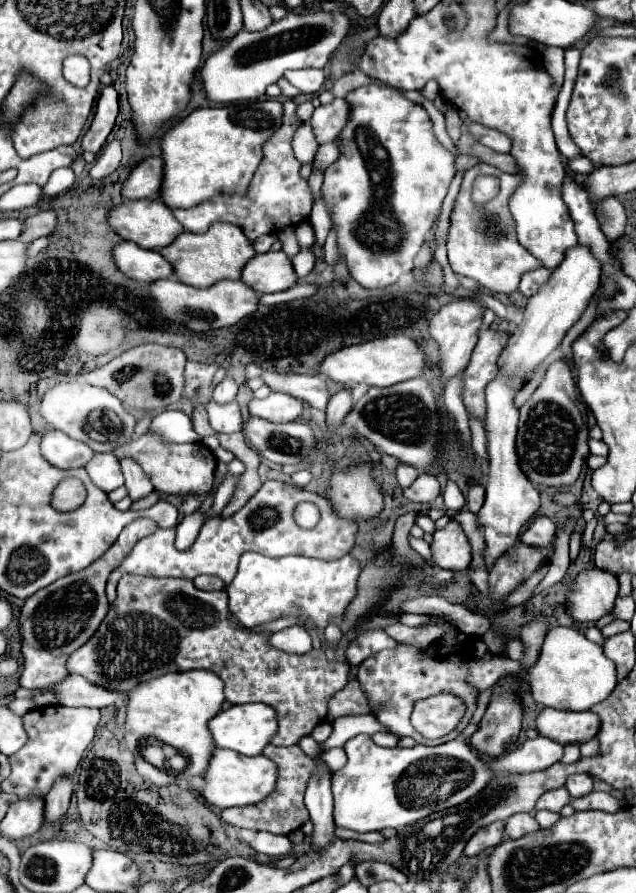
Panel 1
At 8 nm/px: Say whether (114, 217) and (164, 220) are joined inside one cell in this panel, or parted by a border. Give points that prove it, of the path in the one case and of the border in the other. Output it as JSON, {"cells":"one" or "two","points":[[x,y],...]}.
{"cells":"one","points":[[161,217]]}

